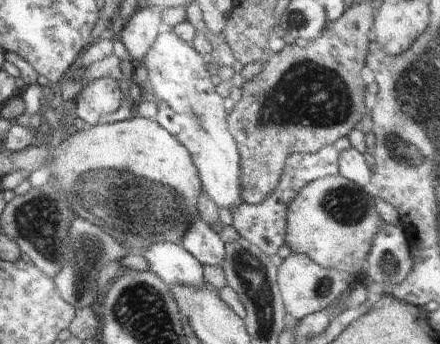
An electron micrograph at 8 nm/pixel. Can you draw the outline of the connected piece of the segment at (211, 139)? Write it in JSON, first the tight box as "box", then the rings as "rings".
{"box":[143,29,242,211],"rings":[[[171,29],[164,30],[157,36],[155,43],[151,46],[149,53],[143,61],[147,75],[147,93],[151,100],[158,107],[157,120],[169,133],[177,137],[189,150],[195,161],[195,166],[200,174],[204,191],[207,192],[218,207],[226,207],[230,211],[233,208],[239,209],[242,201],[242,183],[240,155],[238,147],[230,131],[227,131],[225,109],[223,109],[223,99],[215,93],[215,87],[211,83],[210,71],[203,67],[203,59],[185,40]]]}

